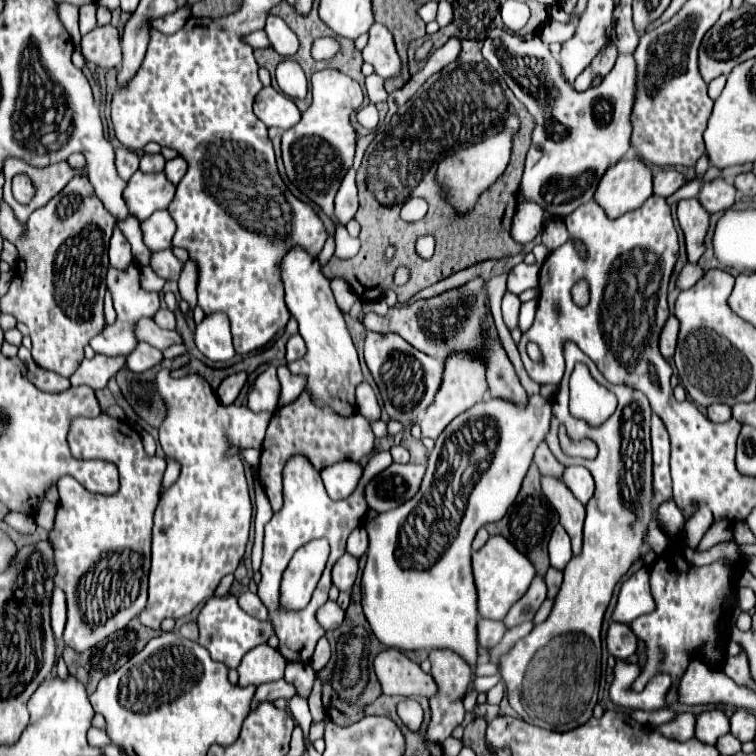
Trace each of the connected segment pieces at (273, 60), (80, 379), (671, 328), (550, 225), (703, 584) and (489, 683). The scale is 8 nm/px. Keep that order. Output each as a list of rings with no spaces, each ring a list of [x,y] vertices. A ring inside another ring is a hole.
[[[267,47],[267,49],[257,49],[255,51],[255,59],[257,59],[257,63],[259,65],[263,65],[263,67],[267,67],[269,71],[271,71],[271,75],[275,73],[275,67],[277,67],[277,63],[283,59],[279,53],[273,53],[273,49],[271,47]]]
[[[95,355],[93,359],[83,359],[79,369],[71,375],[71,385],[89,385],[91,389],[103,389],[107,381],[125,367],[125,357],[103,357]]]
[[[671,315],[665,323],[665,327],[661,331],[661,339],[659,339],[659,349],[661,349],[665,359],[671,359],[675,353],[677,335],[679,335],[679,319],[675,315]]]
[[[549,217],[545,223],[545,229],[543,229],[543,243],[553,251],[559,245],[563,245],[567,239],[569,239],[569,235],[567,235],[567,227],[565,227],[563,219]]]
[[[673,545],[667,553],[663,553],[653,569],[651,569],[651,593],[655,597],[657,609],[649,615],[643,615],[631,623],[633,633],[647,643],[649,647],[649,659],[643,665],[641,675],[633,683],[633,691],[643,691],[647,685],[647,679],[651,679],[657,673],[669,673],[677,677],[673,683],[673,689],[667,695],[667,705],[673,707],[677,703],[677,683],[681,675],[685,673],[689,665],[687,651],[695,651],[701,661],[705,661],[711,667],[717,667],[725,655],[721,645],[721,631],[717,629],[717,623],[727,621],[727,609],[723,609],[725,599],[733,593],[731,587],[731,575],[735,573],[737,565],[733,561],[717,561],[707,567],[695,567],[687,565],[681,549]]]
[[[491,675],[491,677],[477,677],[475,681],[471,681],[469,683],[469,687],[467,687],[467,693],[469,691],[477,691],[477,693],[487,693],[491,687],[495,687],[497,683],[499,683],[499,679],[501,677],[497,677],[497,675]]]

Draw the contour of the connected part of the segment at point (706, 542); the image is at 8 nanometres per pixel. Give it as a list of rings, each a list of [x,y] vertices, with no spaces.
[[[719,521],[717,525],[711,525],[711,529],[705,533],[705,537],[701,539],[701,543],[699,543],[697,549],[699,551],[707,551],[713,545],[717,545],[721,541],[729,541],[729,539],[733,539],[731,527],[727,527],[727,521]]]

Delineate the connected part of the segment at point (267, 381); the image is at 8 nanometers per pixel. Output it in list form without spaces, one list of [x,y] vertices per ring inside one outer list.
[[[271,365],[267,371],[263,371],[257,377],[247,397],[247,405],[255,413],[261,413],[261,411],[273,413],[277,409],[277,399],[279,399],[279,381],[277,381],[277,371]]]

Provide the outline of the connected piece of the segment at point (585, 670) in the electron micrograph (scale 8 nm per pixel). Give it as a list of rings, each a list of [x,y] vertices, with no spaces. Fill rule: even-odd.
[[[571,341],[565,343],[565,372],[559,391],[553,399],[553,419],[551,419],[551,431],[547,435],[547,445],[551,449],[551,453],[557,457],[559,463],[563,463],[565,467],[569,465],[583,465],[591,471],[591,475],[595,477],[595,495],[593,499],[587,503],[587,519],[585,519],[585,529],[583,529],[583,549],[579,557],[573,557],[567,567],[565,567],[565,577],[563,577],[563,585],[555,597],[555,607],[551,611],[551,615],[535,625],[535,629],[521,641],[517,641],[517,645],[513,645],[507,655],[499,657],[497,665],[499,665],[499,673],[503,677],[503,683],[507,685],[507,697],[509,703],[513,705],[513,709],[531,725],[539,725],[543,729],[551,729],[551,731],[569,731],[575,729],[579,725],[583,725],[587,719],[591,719],[593,715],[593,707],[597,703],[597,663],[601,657],[601,625],[603,625],[603,617],[605,611],[609,607],[609,601],[613,597],[615,585],[621,581],[621,577],[639,561],[641,557],[641,549],[645,545],[645,533],[647,529],[653,525],[653,457],[651,457],[651,439],[649,439],[649,419],[651,419],[651,407],[647,397],[637,391],[637,389],[629,389],[625,385],[609,385],[609,381],[597,371],[595,363]],[[573,361],[581,361],[589,367],[591,375],[595,377],[597,383],[601,383],[603,387],[607,387],[611,393],[615,393],[619,405],[617,411],[611,415],[611,419],[607,419],[601,427],[593,429],[589,427],[585,421],[577,421],[569,415],[569,380],[573,371]],[[631,405],[631,419],[637,425],[637,443],[635,443],[635,461],[623,461],[621,455],[621,423],[623,423],[623,409]],[[559,425],[567,427],[567,435],[573,441],[581,441],[583,437],[591,439],[597,443],[599,447],[599,455],[593,461],[587,459],[575,459],[575,457],[565,457],[563,451],[559,449],[559,441],[557,441],[557,427]]]

